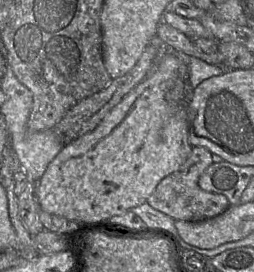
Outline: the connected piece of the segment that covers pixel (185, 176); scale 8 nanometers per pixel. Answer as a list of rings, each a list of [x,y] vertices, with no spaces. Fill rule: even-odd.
[[[193,147],[190,156],[180,168],[161,180],[154,192],[148,197],[148,204],[175,221],[201,221],[222,214],[230,207],[227,197],[223,194],[207,192],[198,185],[199,177],[212,163],[212,153],[207,148]]]

